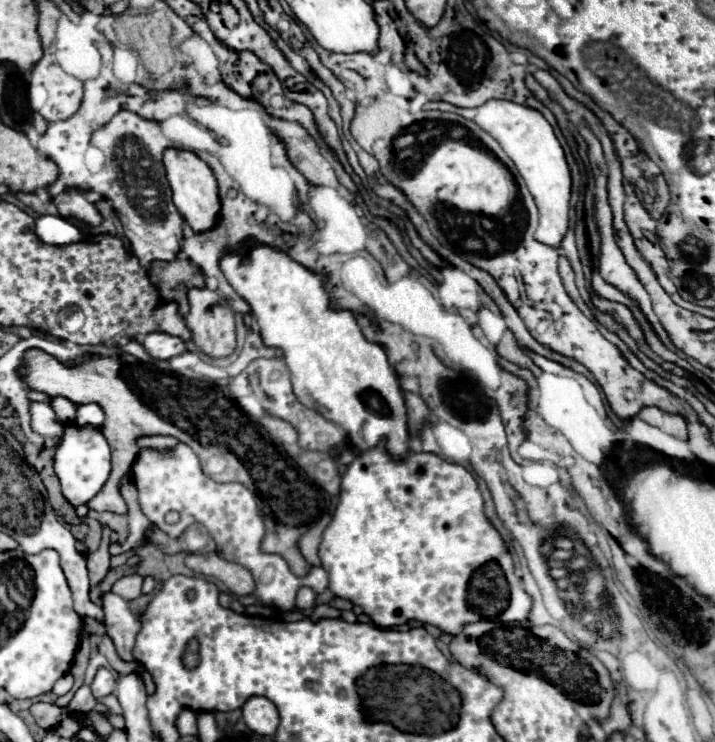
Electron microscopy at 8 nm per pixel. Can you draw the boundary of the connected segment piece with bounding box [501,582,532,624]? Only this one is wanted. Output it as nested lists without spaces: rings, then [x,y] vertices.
[[[518,582],[514,584],[514,588],[510,586],[510,604],[508,608],[502,613],[502,623],[512,624],[520,622],[520,620],[526,620],[528,612],[530,612],[530,606],[532,606],[532,600],[530,596],[522,590],[522,588],[516,588]]]

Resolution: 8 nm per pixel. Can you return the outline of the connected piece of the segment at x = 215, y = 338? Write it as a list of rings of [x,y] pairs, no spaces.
[[[192,288],[188,292],[190,312],[186,316],[186,326],[192,332],[192,342],[212,358],[226,358],[236,348],[236,330],[234,330],[234,310],[224,296],[208,288]]]

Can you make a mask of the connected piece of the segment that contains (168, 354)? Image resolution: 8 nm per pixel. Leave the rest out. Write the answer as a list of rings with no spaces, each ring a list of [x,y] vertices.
[[[152,332],[144,338],[142,342],[144,350],[152,356],[152,358],[162,358],[162,360],[168,360],[168,358],[174,358],[182,352],[186,352],[186,344],[184,340],[172,336],[172,334],[164,334],[164,332]]]

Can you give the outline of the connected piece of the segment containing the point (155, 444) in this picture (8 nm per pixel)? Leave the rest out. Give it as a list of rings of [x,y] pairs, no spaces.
[[[140,436],[136,440],[140,452],[146,448],[172,448],[176,444],[176,438],[172,436]]]

